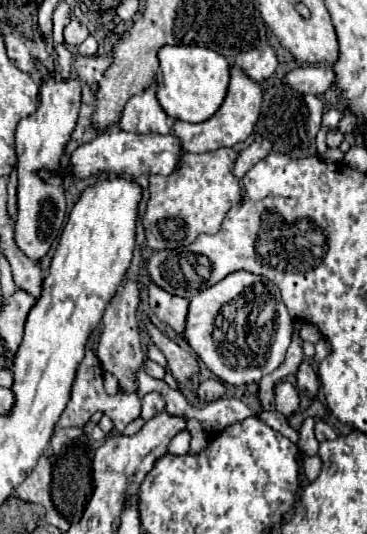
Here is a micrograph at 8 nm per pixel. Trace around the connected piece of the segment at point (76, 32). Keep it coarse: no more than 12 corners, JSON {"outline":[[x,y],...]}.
{"outline":[[77,18],[65,26],[65,42],[79,46],[89,36]]}

